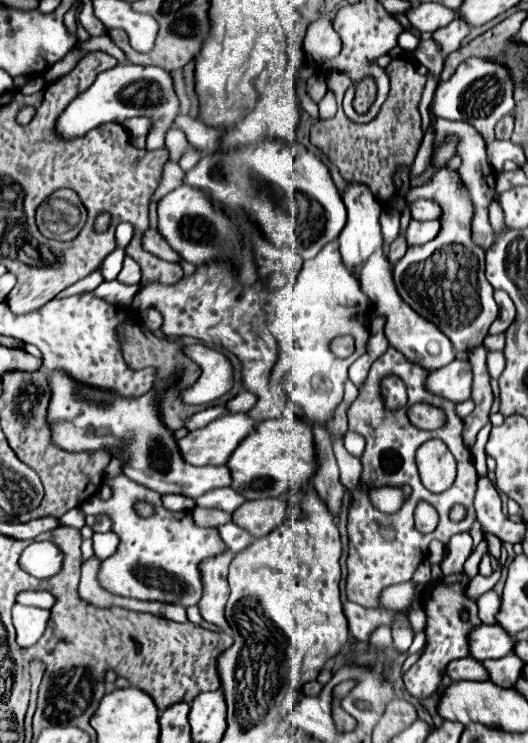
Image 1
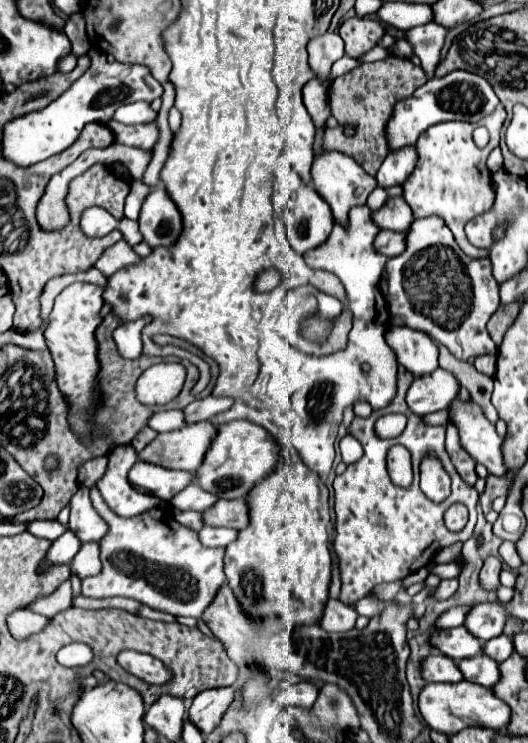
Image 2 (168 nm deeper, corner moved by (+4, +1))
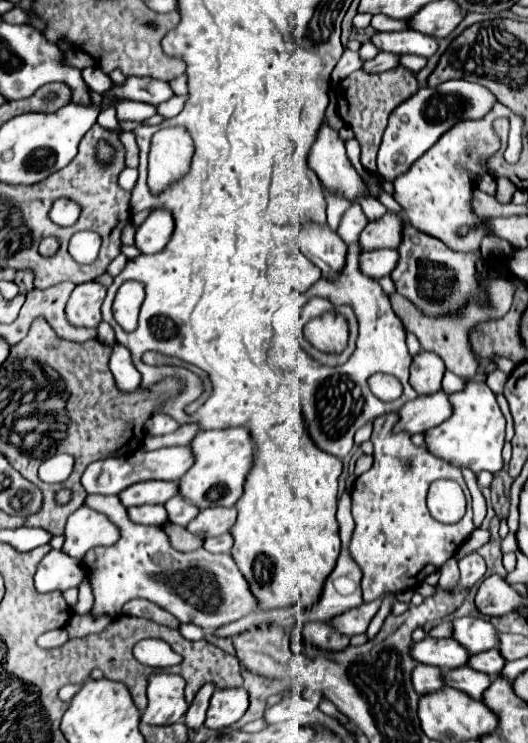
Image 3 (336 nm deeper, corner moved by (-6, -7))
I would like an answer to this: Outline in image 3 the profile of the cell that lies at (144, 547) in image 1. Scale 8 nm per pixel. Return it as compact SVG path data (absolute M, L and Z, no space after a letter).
M88 496L84 504L104 514L120 530L118 544L92 548L82 558L94 594L94 618L104 614L118 616L128 600L146 598L174 614L180 622L194 622L202 630L212 632L258 608L248 580L230 554L212 554L204 548L194 552L174 550L160 526L134 524L118 496Z

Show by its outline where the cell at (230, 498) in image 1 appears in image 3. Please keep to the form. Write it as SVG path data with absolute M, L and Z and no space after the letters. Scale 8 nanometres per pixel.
M172 496L164 504L164 508L168 514L168 522L180 524L180 526L186 526L198 514L198 508L194 504L190 504L188 500L184 500L182 496Z

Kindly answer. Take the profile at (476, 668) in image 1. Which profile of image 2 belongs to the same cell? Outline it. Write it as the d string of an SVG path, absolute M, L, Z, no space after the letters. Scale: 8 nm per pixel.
M436 652L430 654L422 662L422 676L428 682L460 682L462 672L454 660L448 660L448 656Z

